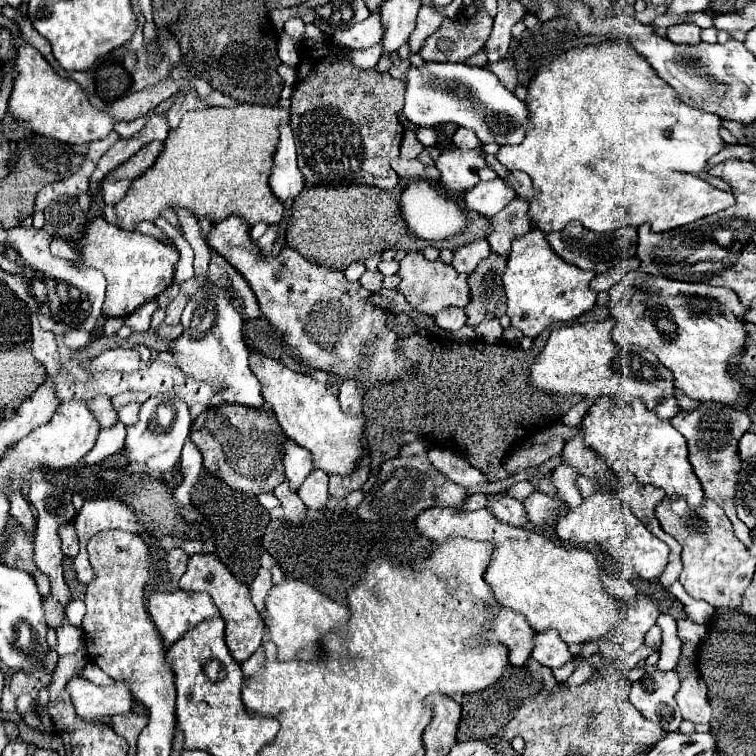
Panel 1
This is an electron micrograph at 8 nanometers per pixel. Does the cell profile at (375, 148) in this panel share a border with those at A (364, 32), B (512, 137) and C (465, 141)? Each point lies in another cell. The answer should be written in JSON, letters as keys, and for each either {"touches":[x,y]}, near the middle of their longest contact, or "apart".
{"A":{"touches":[339,45]},"B":{"touches":[404,95]},"C":"apart"}

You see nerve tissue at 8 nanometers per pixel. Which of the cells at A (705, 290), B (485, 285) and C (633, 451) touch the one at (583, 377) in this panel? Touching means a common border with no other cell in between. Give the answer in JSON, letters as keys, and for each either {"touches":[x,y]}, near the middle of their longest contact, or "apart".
{"A":{"touches":[659,362]},"B":"apart","C":{"touches":[650,408]}}

